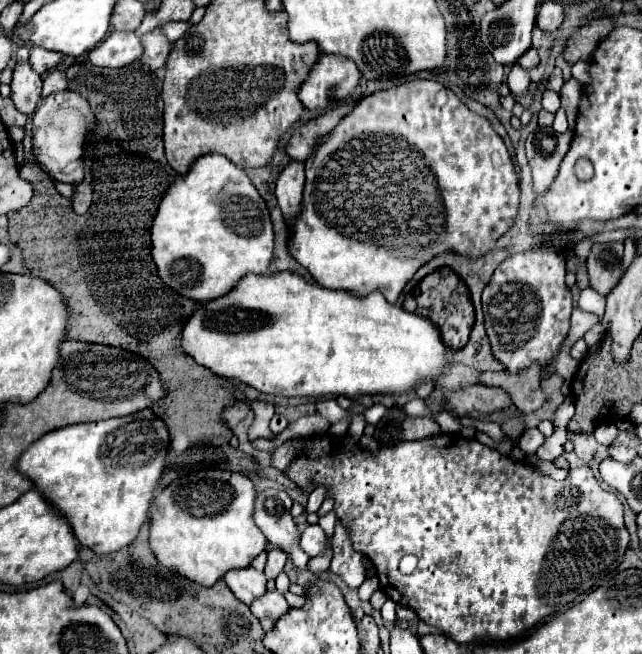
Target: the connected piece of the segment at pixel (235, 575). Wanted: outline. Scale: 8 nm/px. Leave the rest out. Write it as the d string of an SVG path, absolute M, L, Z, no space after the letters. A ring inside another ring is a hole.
M254 567L230 571L228 575L224 575L224 581L228 583L230 591L234 591L234 595L246 605L252 605L254 599L266 593L266 575L256 571Z

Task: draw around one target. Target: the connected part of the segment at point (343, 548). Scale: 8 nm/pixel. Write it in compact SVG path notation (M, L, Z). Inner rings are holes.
M336 521L332 551L334 551L334 557L330 563L330 571L340 575L350 587L360 587L366 579L366 571L362 567L362 553L354 551L350 529L344 527L342 521Z

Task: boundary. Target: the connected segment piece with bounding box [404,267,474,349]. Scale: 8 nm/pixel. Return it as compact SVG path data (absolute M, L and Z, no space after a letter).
M440 267L440 269L432 271L410 293L406 293L404 309L418 313L418 315L430 319L432 323L436 323L440 327L442 339L448 347L458 349L458 347L462 347L464 341L468 341L472 323L474 323L474 307L470 301L468 287L450 267Z

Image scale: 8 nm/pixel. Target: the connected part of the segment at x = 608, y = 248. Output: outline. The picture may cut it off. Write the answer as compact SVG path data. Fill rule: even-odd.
M596 243L588 255L588 277L590 287L600 293L608 295L624 275L622 271L622 243Z

